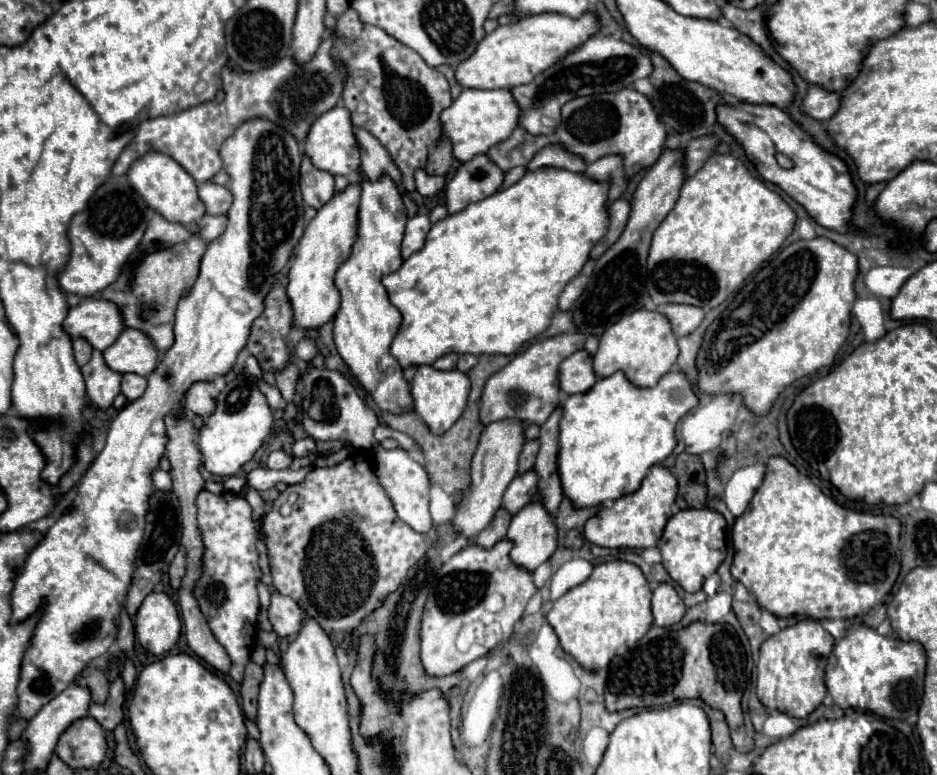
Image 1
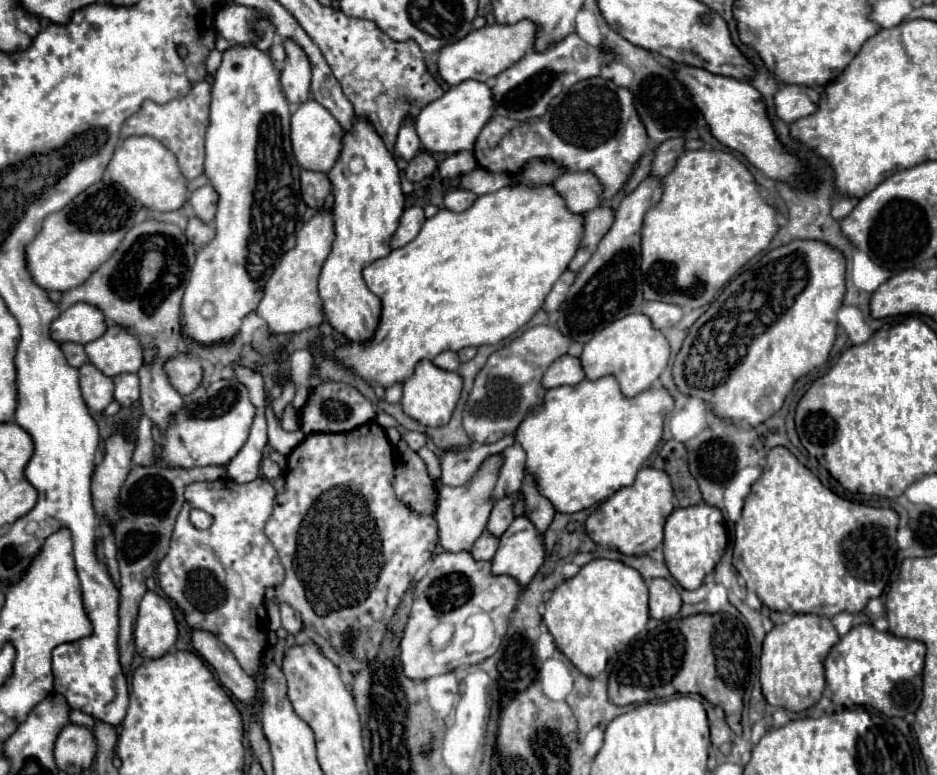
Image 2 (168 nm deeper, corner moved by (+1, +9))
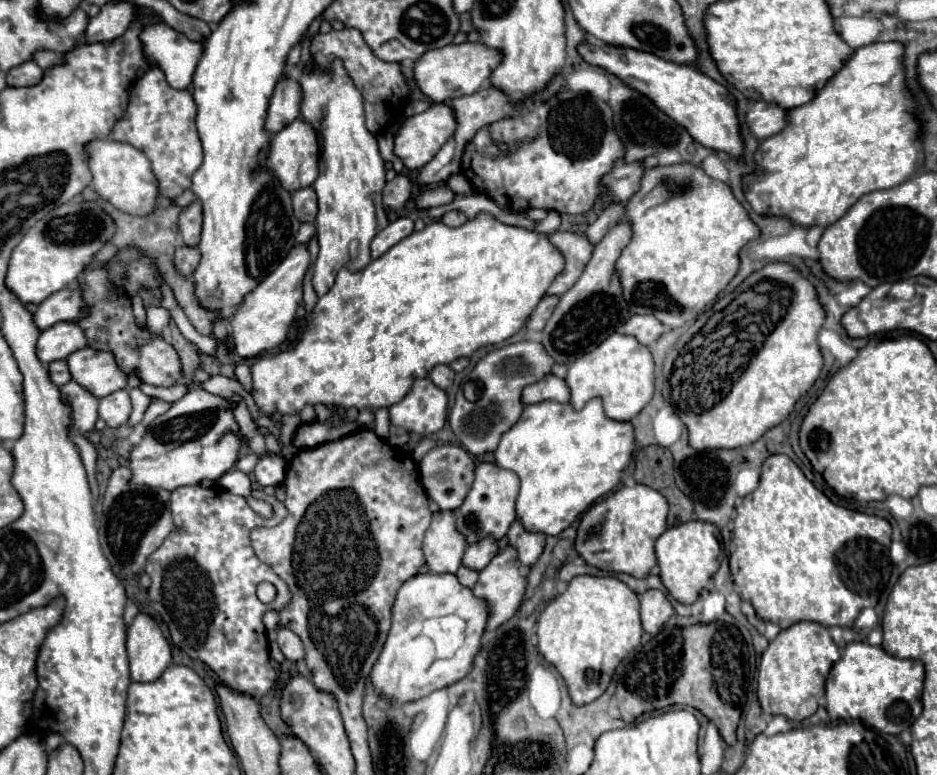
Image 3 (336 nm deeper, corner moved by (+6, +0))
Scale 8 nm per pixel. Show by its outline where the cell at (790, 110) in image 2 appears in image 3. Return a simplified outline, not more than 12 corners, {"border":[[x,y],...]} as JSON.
{"border":[[762,100],[746,114],[758,140],[786,126],[786,110]]}

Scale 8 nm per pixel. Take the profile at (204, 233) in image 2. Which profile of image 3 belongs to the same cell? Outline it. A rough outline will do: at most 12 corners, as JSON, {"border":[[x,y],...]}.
{"border":[[182,246],[176,250],[176,270],[192,278],[200,262],[196,248]]}

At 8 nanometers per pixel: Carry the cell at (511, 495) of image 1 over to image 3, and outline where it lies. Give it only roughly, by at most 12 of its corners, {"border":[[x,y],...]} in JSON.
{"border":[[484,538],[466,548],[462,566],[480,572],[498,552]]}

